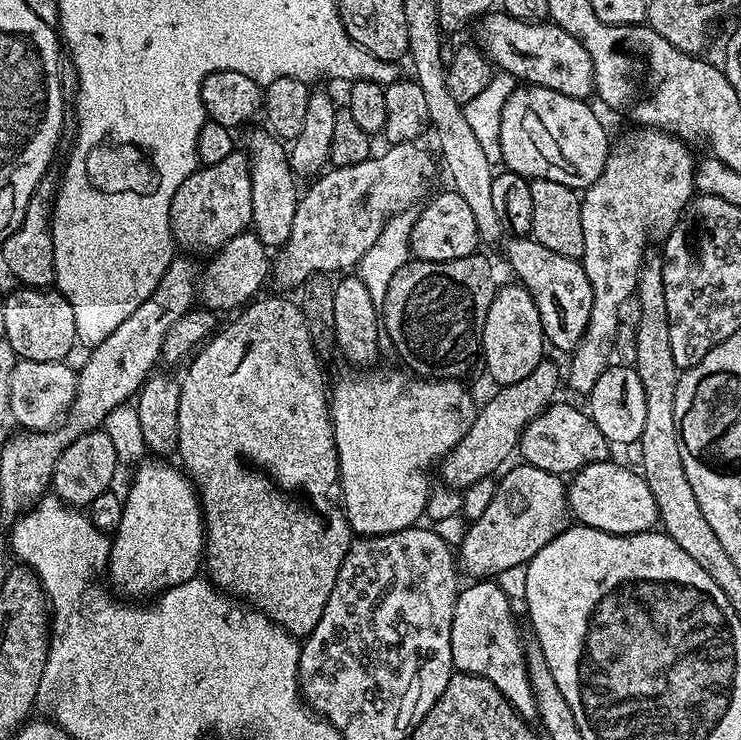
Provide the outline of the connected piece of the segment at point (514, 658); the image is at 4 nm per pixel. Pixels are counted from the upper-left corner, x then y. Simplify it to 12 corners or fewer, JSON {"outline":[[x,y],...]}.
{"outline":[[480,578],[456,593],[452,666],[537,719],[513,601]]}

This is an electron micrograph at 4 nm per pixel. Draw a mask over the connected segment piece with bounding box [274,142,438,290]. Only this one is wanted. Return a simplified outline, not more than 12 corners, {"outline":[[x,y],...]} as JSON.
{"outline":[[394,144],[296,202],[274,280],[344,274],[419,205],[438,160]]}

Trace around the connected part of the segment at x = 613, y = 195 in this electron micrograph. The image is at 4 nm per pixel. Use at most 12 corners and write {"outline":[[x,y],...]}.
{"outline":[[659,128],[611,145],[583,189],[592,313],[566,384],[610,366],[648,239],[696,192],[697,157]]}

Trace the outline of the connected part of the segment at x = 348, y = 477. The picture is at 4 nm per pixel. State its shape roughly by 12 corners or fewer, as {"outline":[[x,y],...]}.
{"outline":[[352,370],[330,388],[357,537],[417,527],[470,430],[460,380]]}

